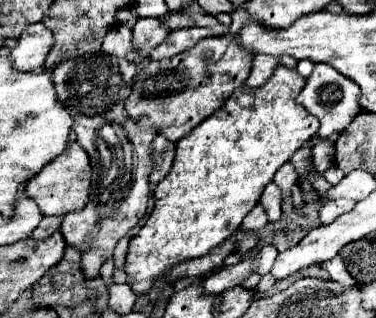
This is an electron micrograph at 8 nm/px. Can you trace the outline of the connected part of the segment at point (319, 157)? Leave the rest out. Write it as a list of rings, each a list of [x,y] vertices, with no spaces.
[[[321,139],[317,145],[313,145],[313,163],[319,175],[331,169],[335,165],[333,161],[335,161],[335,147],[331,139]]]

